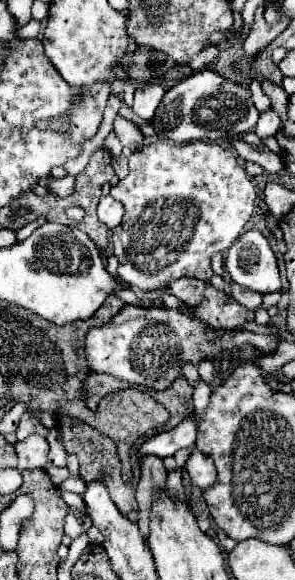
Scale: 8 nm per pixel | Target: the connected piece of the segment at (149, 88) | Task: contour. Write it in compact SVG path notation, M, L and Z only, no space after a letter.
M146 85L142 89L136 89L132 111L142 119L152 119L164 93L166 93L166 89L162 85Z

